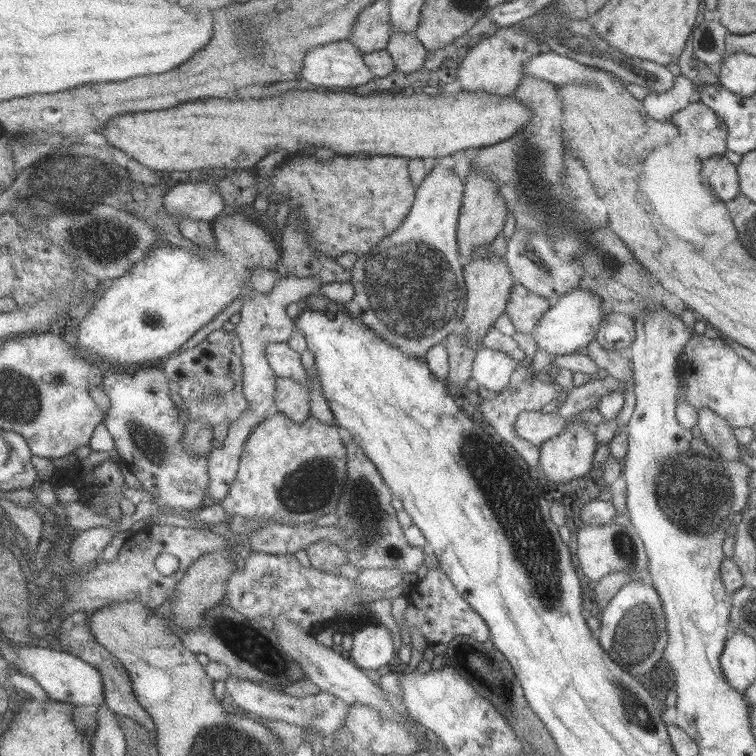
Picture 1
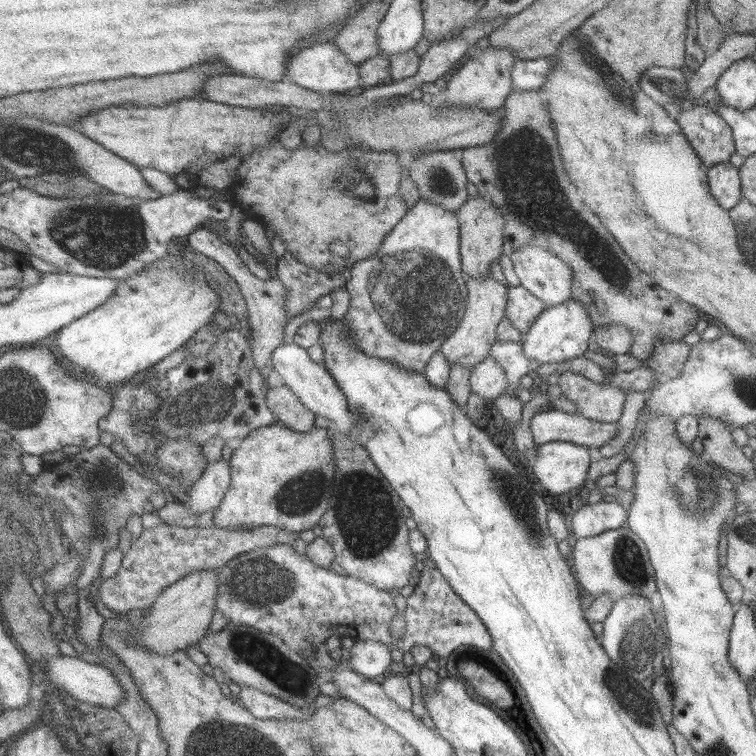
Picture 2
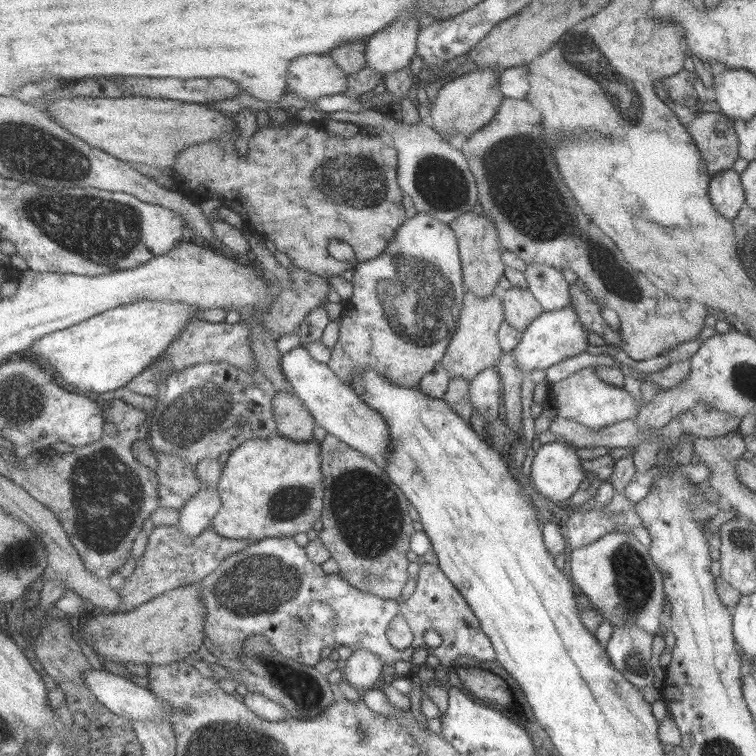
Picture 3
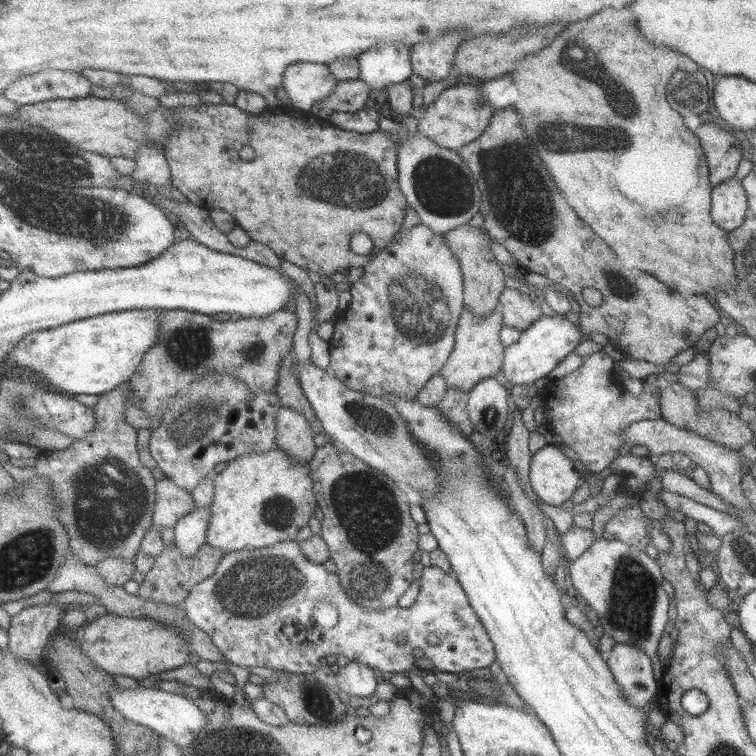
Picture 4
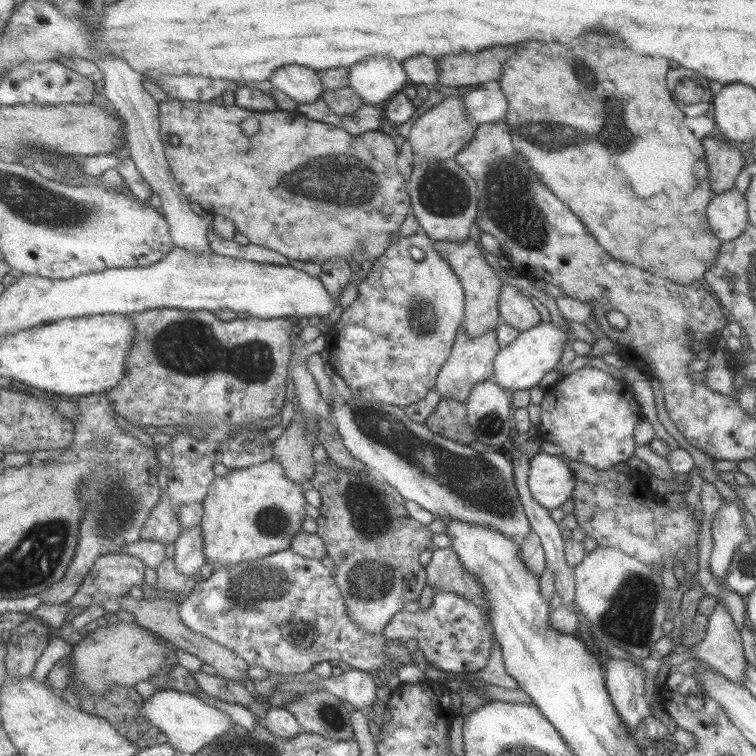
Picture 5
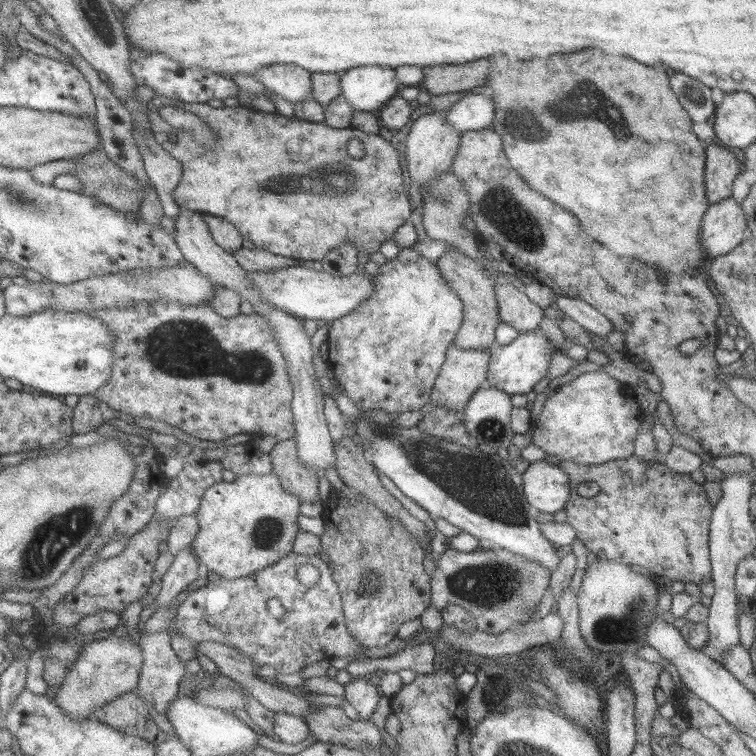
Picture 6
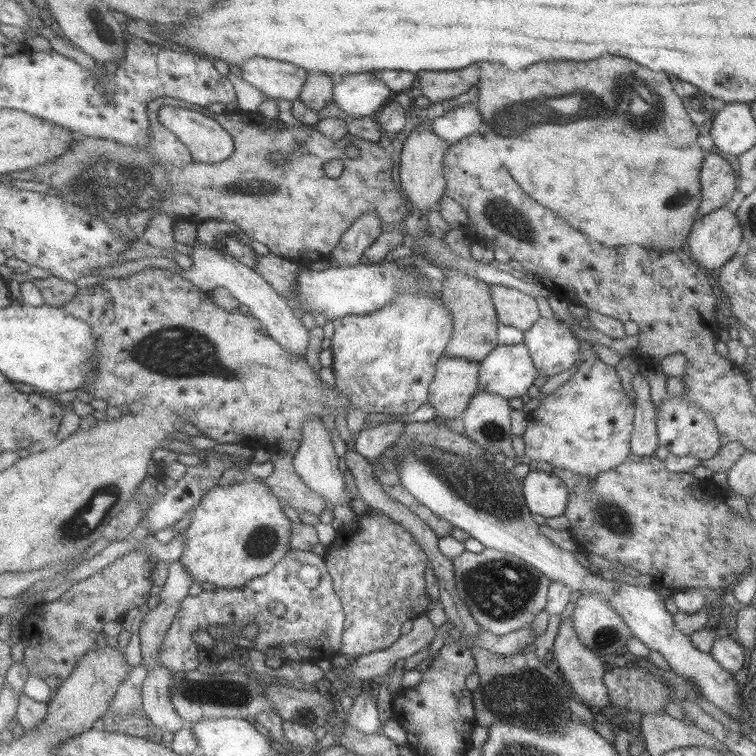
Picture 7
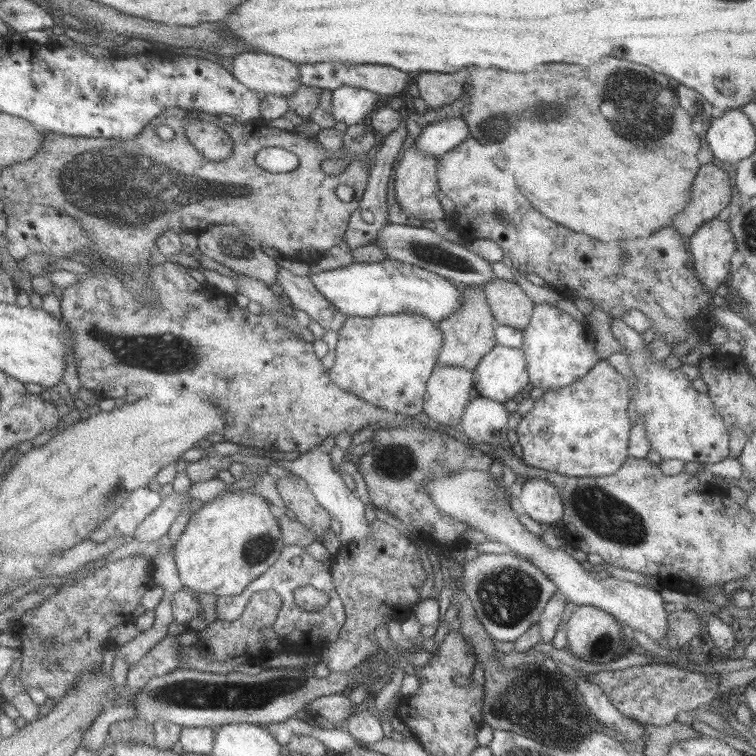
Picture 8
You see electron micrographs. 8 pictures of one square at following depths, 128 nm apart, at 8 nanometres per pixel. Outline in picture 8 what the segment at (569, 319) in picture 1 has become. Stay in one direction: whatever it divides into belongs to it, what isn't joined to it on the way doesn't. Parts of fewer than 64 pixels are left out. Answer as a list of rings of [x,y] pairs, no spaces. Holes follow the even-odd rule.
[[[495,345],[482,358],[475,373],[475,395],[507,402],[529,384],[526,355],[522,347]]]

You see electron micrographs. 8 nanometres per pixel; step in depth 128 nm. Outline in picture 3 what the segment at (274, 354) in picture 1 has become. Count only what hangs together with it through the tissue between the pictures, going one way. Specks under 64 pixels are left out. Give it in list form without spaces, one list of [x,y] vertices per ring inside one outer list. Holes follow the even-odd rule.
[[[301,344],[283,354],[282,367],[295,393],[313,413],[319,426],[386,468],[386,456],[390,453],[390,428],[378,410],[369,407],[350,385],[337,376],[328,363],[311,358],[307,347]]]

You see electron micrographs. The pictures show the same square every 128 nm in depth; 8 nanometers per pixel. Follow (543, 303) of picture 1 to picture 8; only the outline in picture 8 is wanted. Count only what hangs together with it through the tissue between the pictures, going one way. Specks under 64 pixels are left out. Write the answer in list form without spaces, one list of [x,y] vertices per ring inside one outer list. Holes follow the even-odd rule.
[[[494,278],[481,286],[487,304],[491,306],[491,314],[495,323],[523,331],[534,312],[533,302],[523,294],[517,282],[507,282]]]

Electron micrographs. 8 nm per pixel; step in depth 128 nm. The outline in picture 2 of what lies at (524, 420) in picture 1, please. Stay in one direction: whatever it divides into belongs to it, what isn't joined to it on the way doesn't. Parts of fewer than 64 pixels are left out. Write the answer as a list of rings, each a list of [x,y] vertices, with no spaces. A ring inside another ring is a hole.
[[[547,408],[530,418],[530,431],[537,446],[551,441],[567,441],[599,448],[616,436],[617,429],[615,423],[602,423],[580,414]]]

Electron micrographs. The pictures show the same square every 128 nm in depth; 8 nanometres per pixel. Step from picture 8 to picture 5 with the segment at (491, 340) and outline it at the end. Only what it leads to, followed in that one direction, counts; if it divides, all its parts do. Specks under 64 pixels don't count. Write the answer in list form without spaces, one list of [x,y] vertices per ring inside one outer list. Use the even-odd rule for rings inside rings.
[[[467,239],[466,241],[436,241],[434,248],[441,256],[451,264],[451,268],[455,270],[459,280],[462,281],[463,288],[466,292],[466,318],[464,321],[465,332],[469,338],[479,338],[485,332],[491,332],[498,327],[497,322],[497,298],[499,298],[499,288],[501,288],[501,280],[497,278],[497,274],[493,272],[491,266],[487,266],[485,258],[483,258],[484,250],[479,248],[479,243],[475,240]]]

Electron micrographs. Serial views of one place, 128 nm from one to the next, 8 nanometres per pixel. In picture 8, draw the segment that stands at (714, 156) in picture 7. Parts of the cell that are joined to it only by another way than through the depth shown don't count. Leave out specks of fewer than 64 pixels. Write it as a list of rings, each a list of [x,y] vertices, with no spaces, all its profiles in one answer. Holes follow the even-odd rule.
[[[708,157],[702,158],[701,165],[691,185],[690,201],[687,208],[674,216],[671,226],[677,229],[683,238],[690,237],[697,226],[717,217],[718,212],[721,212],[728,205],[730,198],[731,180],[727,175],[727,168]]]

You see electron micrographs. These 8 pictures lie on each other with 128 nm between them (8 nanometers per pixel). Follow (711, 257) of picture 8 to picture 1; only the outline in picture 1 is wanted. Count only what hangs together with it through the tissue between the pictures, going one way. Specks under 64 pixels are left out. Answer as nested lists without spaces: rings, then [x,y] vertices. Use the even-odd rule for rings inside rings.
[[[724,154],[704,158],[701,166],[703,180],[710,184],[719,200],[726,203],[740,192],[736,166]]]

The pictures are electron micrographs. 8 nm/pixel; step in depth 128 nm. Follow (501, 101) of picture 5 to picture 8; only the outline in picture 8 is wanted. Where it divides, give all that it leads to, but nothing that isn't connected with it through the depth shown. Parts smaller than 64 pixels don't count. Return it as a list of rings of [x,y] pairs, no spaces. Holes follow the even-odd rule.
[[[451,117],[428,124],[415,145],[427,154],[441,158],[446,152],[463,144],[471,134],[471,127],[465,117]]]

